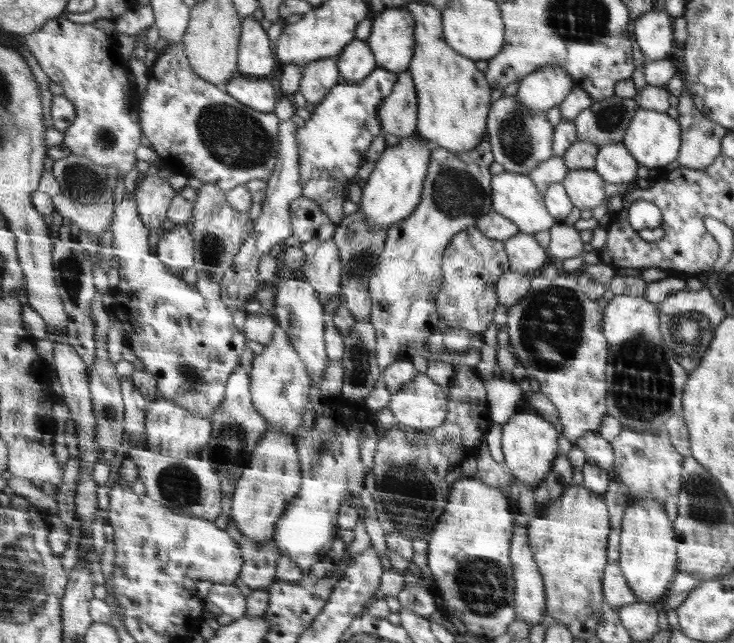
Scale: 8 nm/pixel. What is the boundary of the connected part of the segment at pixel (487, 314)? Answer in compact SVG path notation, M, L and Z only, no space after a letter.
M475 226L456 236L456 242L448 246L448 254L444 253L444 290L440 290L440 316L444 322L482 336L498 308L496 281L509 270L511 262L505 241L487 238Z

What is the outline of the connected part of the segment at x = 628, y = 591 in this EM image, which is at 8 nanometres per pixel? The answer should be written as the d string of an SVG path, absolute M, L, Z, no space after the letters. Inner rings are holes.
M618 563L607 564L603 574L603 594L606 596L605 606L615 611L624 605L639 602Z

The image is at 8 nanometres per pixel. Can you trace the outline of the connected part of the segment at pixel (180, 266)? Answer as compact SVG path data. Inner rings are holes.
M178 225L175 230L170 233L165 233L161 236L161 240L157 247L159 257L169 266L169 270L177 275L182 275L183 272L196 266L196 242L195 235L190 228L185 225Z

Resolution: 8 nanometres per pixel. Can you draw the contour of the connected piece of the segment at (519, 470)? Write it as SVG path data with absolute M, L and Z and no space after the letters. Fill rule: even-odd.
M519 407L517 412L511 416L511 420L502 425L504 464L515 476L516 482L526 482L528 486L533 488L542 484L553 469L552 462L557 461L557 441L558 432L548 420L544 420L532 412L524 412Z

